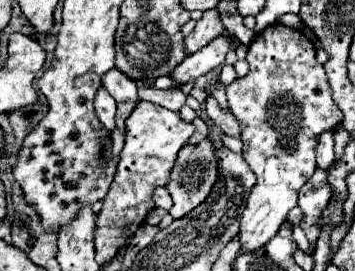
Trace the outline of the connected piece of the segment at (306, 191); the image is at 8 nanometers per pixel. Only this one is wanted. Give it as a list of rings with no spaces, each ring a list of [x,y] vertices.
[[[317,167],[311,181],[307,181],[299,191],[299,209],[303,211],[301,229],[305,231],[311,245],[315,245],[319,237],[321,213],[327,207],[329,199],[331,199],[331,187],[327,181],[327,171]]]

